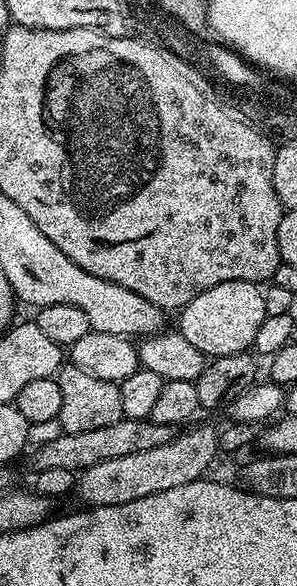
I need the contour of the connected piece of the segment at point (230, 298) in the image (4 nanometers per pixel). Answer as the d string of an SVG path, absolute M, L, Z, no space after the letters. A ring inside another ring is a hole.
M245 280L222 282L218 286L210 286L210 290L202 290L198 298L179 309L178 316L178 330L182 338L198 346L198 350L208 358L249 351L254 342L254 334L258 334L258 326L262 326L268 317L261 285Z

